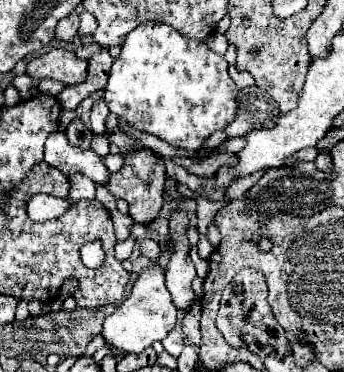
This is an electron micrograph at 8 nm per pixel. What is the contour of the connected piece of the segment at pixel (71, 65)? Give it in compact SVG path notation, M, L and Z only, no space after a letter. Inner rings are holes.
M51 50L43 56L33 58L27 64L27 76L43 80L59 80L63 84L79 84L83 82L87 72L87 62L79 60L73 52L67 50Z

